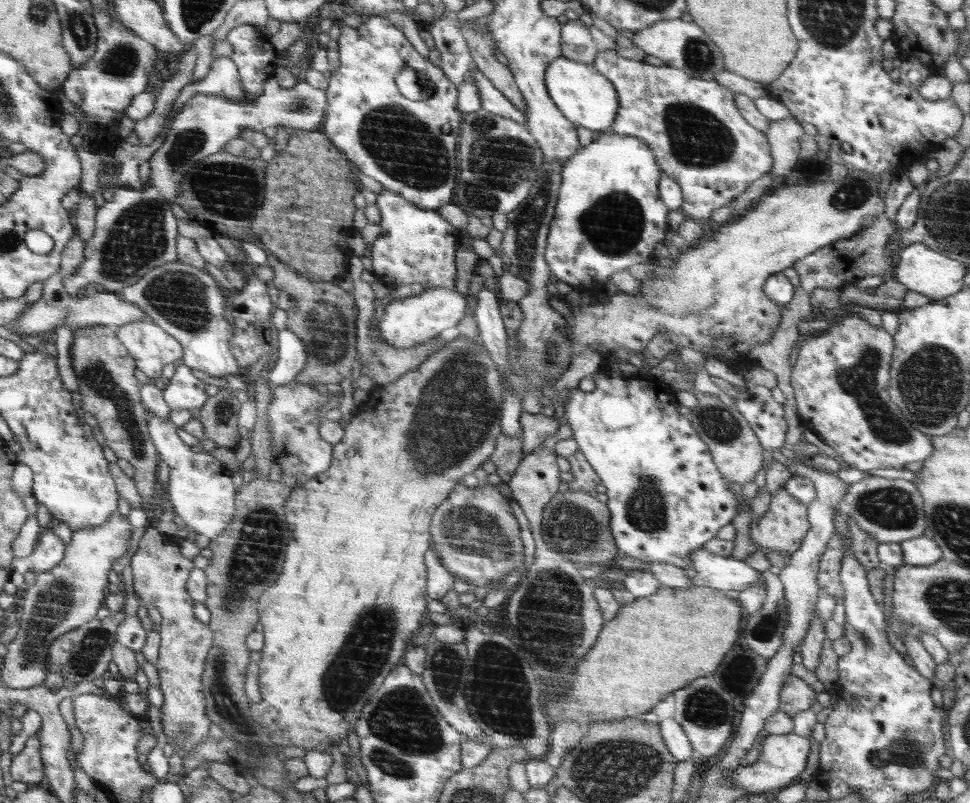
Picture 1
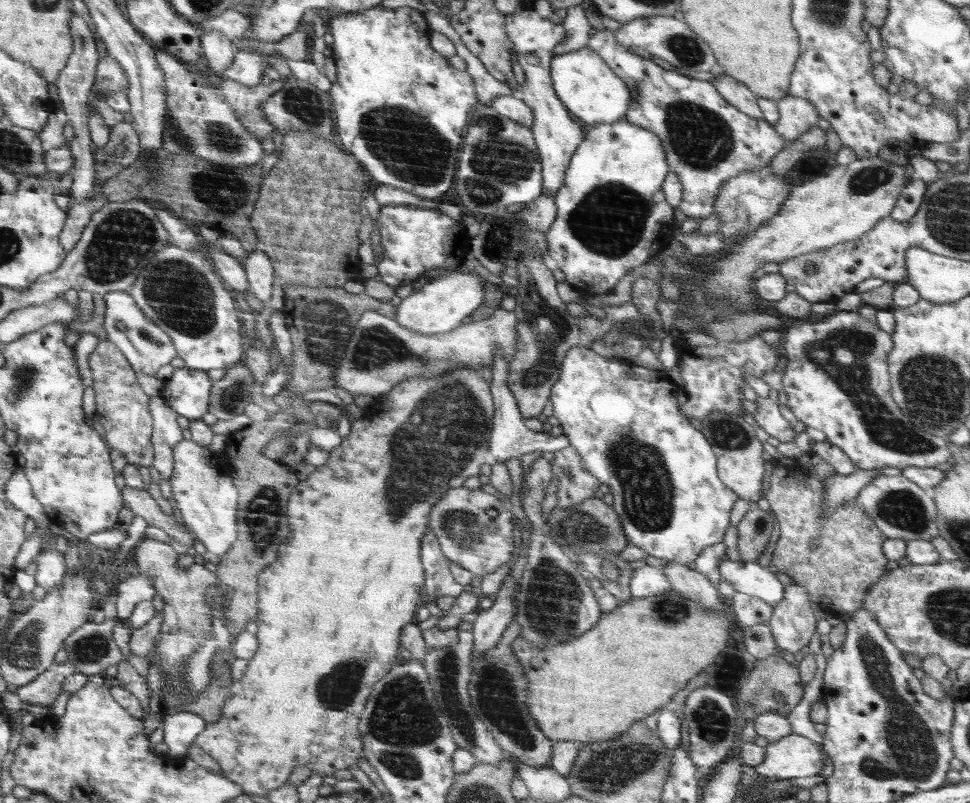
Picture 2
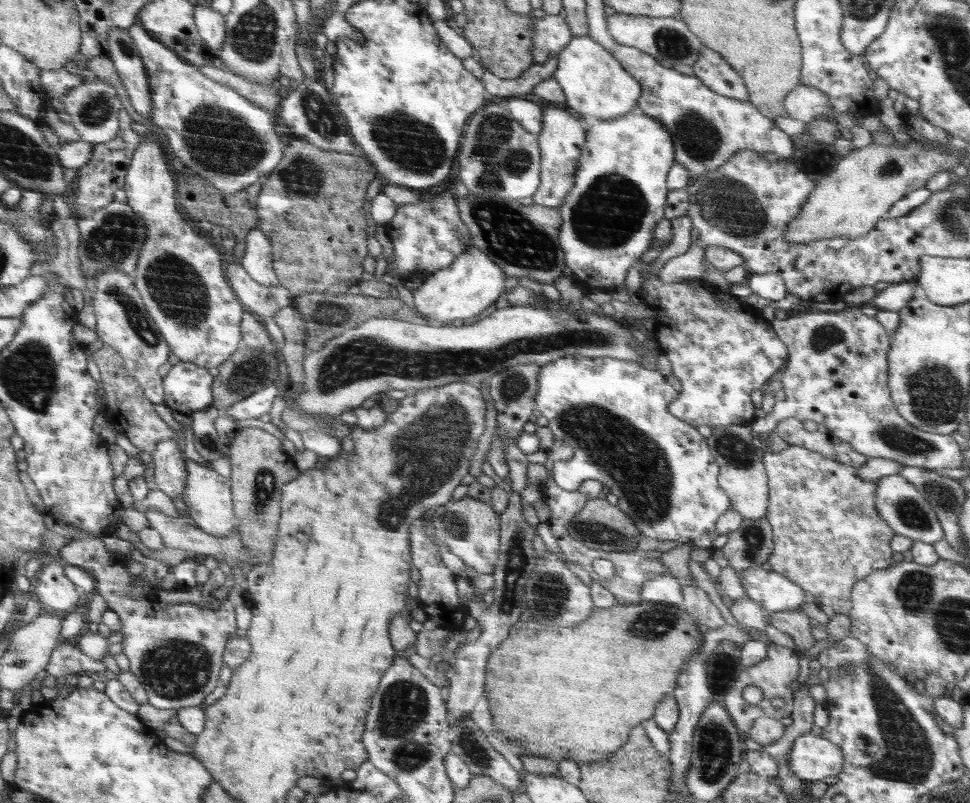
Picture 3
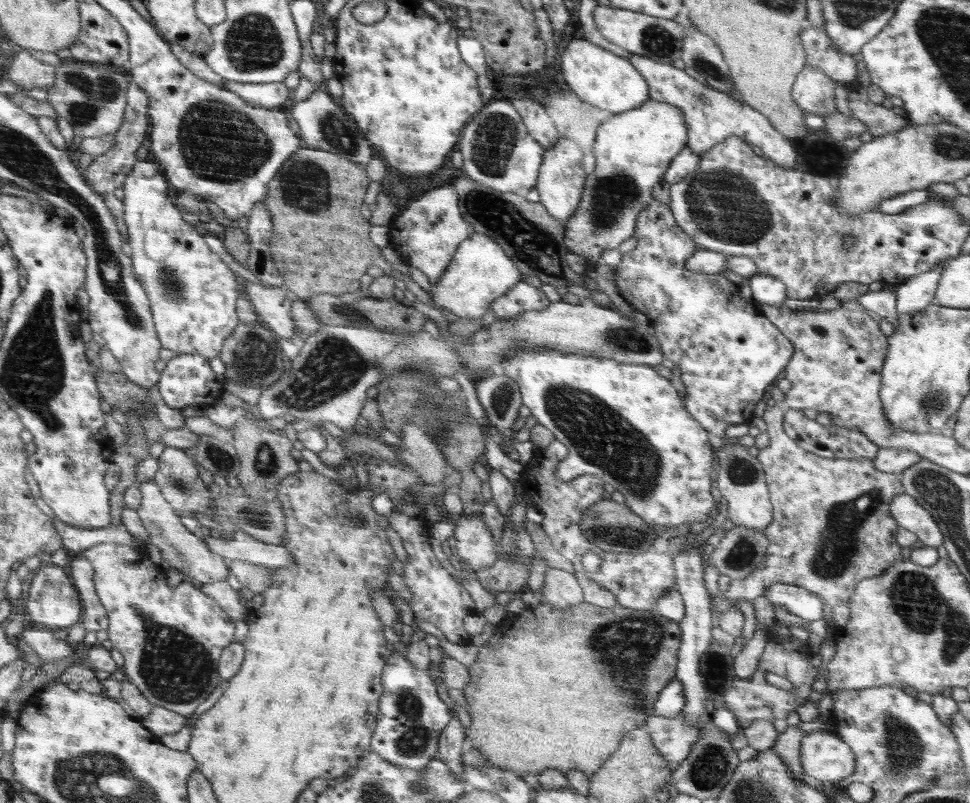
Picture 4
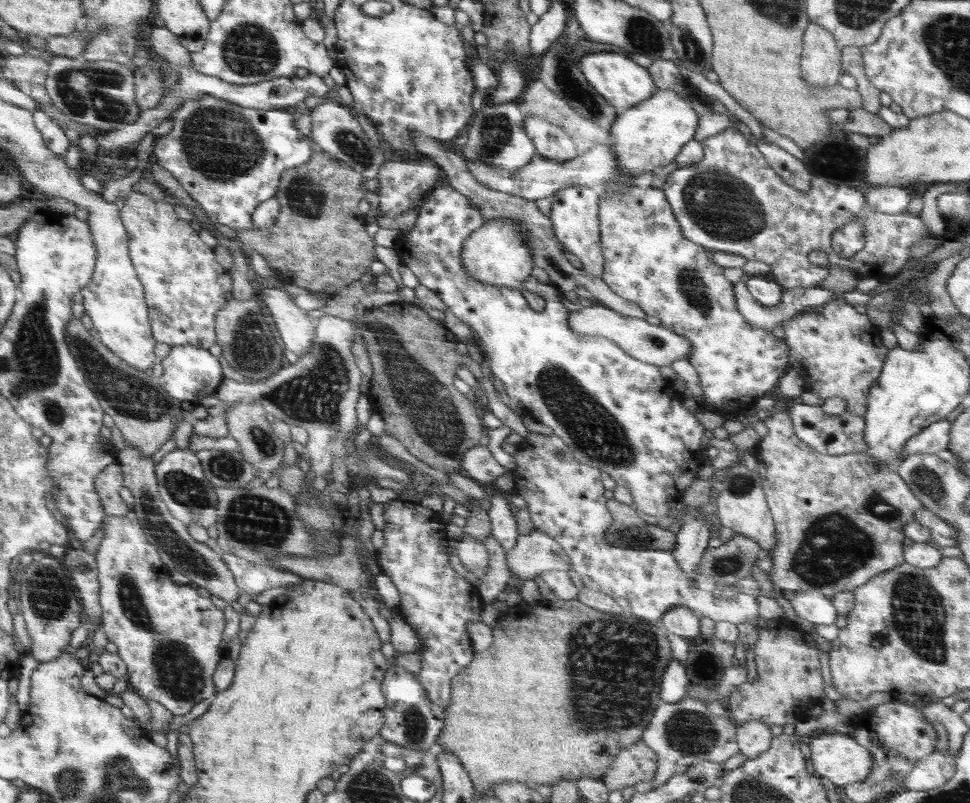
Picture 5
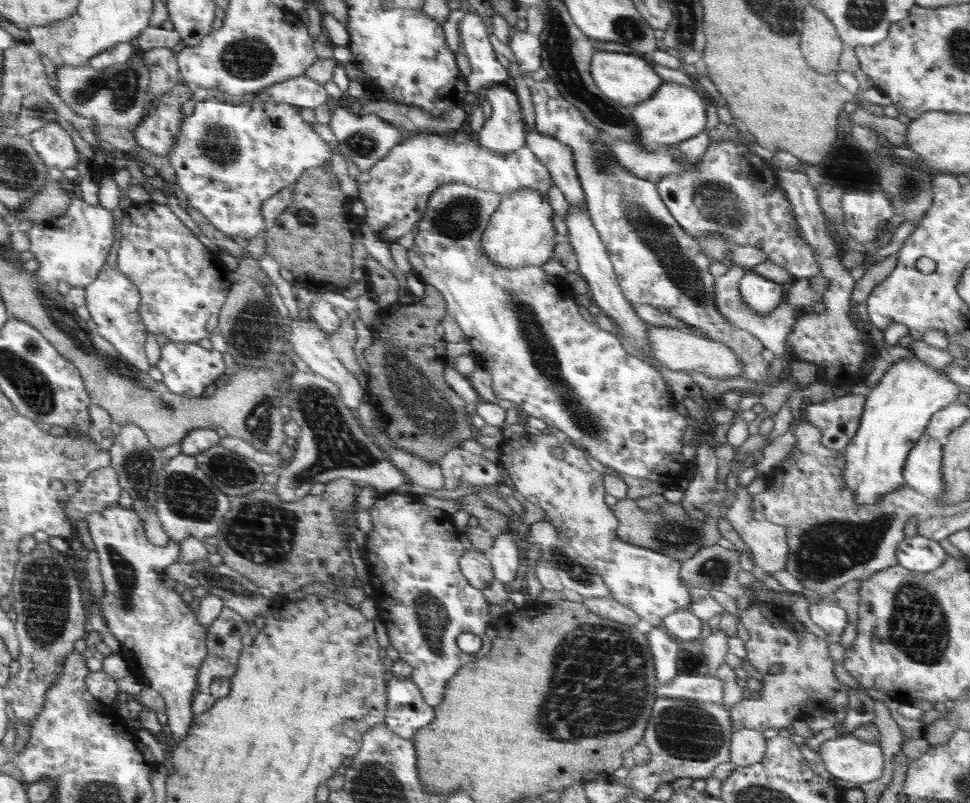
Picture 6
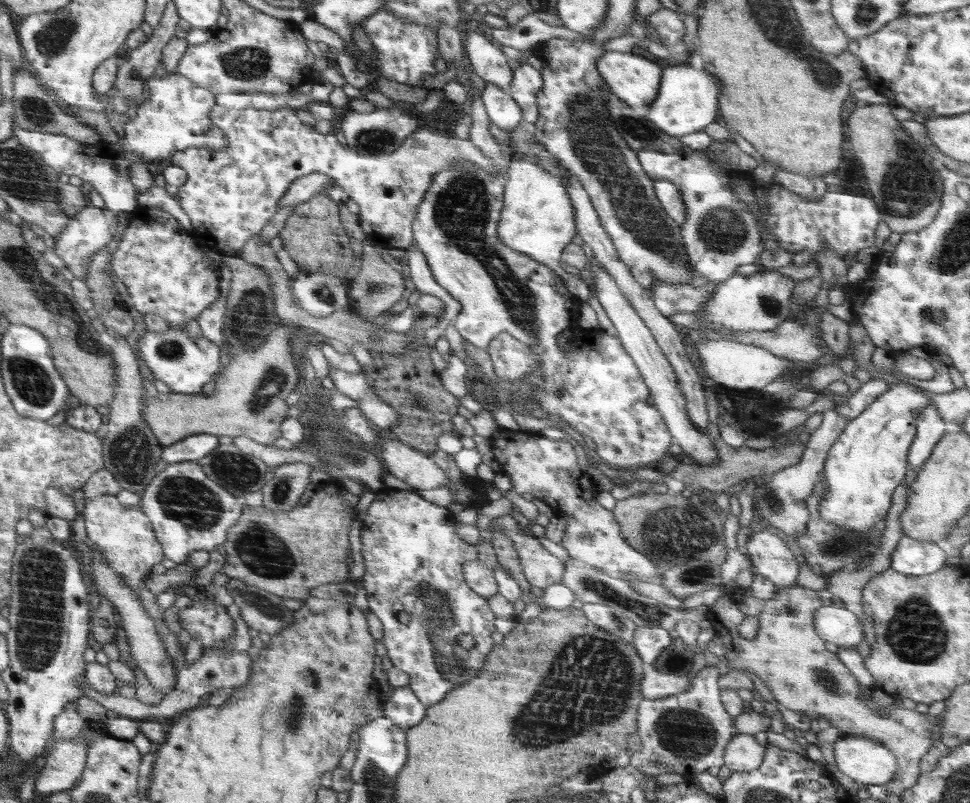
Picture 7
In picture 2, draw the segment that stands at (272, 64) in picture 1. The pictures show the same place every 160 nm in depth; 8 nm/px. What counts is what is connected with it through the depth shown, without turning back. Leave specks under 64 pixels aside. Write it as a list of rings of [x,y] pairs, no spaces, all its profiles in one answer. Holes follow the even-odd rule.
[[[238,52],[233,58],[233,63],[225,68],[222,77],[235,80],[244,86],[258,86],[260,78],[264,76],[267,68],[265,56],[260,53]]]

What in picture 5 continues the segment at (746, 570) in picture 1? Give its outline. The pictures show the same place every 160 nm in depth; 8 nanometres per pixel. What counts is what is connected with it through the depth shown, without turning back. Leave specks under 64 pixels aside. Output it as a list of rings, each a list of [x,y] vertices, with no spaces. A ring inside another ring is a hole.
[[[796,591],[789,601],[796,615],[813,625],[835,624],[839,616],[831,598],[818,591]]]

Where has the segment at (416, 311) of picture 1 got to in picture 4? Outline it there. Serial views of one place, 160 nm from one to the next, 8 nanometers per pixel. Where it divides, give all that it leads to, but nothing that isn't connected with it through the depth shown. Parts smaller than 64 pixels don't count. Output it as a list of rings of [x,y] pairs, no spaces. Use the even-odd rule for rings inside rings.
[[[475,232],[459,245],[450,266],[438,284],[432,286],[432,302],[460,318],[482,319],[491,304],[521,280],[522,271],[503,247],[490,235]]]

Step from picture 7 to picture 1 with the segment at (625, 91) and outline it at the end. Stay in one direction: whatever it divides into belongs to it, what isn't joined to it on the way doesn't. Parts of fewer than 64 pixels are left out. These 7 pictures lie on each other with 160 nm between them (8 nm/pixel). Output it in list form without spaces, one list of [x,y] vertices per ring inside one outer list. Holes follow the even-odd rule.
[[[564,56],[556,58],[548,66],[546,85],[555,105],[575,125],[588,130],[609,130],[617,117],[620,102],[614,83],[592,64],[576,62]]]

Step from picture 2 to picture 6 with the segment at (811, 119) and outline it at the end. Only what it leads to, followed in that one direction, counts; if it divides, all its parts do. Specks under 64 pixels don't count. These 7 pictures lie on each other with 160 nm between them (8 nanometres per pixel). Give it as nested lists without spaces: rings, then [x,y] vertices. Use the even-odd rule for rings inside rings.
[[[805,2],[804,32],[800,40],[806,62],[820,74],[830,74],[837,68],[844,44],[830,19],[816,7]]]

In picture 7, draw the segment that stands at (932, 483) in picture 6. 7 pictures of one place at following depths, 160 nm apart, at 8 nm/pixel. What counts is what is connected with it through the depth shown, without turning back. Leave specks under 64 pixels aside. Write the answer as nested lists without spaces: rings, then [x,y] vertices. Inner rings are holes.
[[[930,402],[928,407],[920,411],[916,417],[916,434],[908,451],[907,464],[910,464],[916,472],[931,457],[934,446],[946,433],[944,419],[938,415],[936,405]]]

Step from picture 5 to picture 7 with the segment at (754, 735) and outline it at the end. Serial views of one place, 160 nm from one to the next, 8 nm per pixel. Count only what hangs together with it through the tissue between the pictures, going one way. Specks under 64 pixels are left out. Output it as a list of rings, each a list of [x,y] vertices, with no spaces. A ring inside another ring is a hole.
[[[737,733],[725,746],[723,765],[727,766],[732,772],[750,772],[751,770],[756,770],[756,768],[761,765],[764,755],[765,746],[760,745],[756,741],[756,737],[754,737],[754,735]]]

